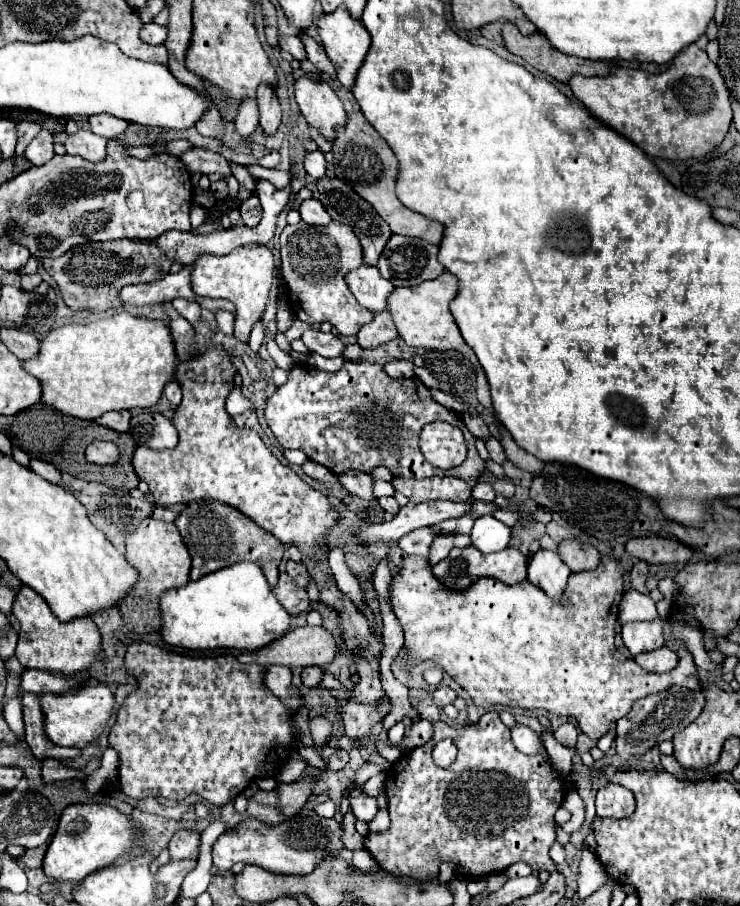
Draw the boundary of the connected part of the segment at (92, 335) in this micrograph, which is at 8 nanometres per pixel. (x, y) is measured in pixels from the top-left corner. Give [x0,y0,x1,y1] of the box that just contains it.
[24,311,176,419]

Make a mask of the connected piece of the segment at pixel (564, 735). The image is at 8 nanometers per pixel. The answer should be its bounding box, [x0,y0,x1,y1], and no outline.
[554,723,578,749]

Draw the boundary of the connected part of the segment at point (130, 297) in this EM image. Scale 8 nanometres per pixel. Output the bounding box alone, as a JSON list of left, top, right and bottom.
[120,267,200,307]

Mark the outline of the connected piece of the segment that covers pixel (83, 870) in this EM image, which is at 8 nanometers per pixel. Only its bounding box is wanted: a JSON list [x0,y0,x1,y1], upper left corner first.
[42,805,142,881]

